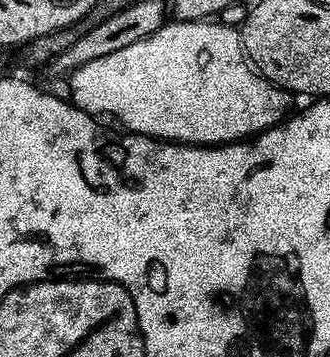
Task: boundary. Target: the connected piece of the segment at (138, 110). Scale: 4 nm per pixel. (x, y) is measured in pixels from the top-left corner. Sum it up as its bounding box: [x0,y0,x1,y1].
[68,19,290,145]

